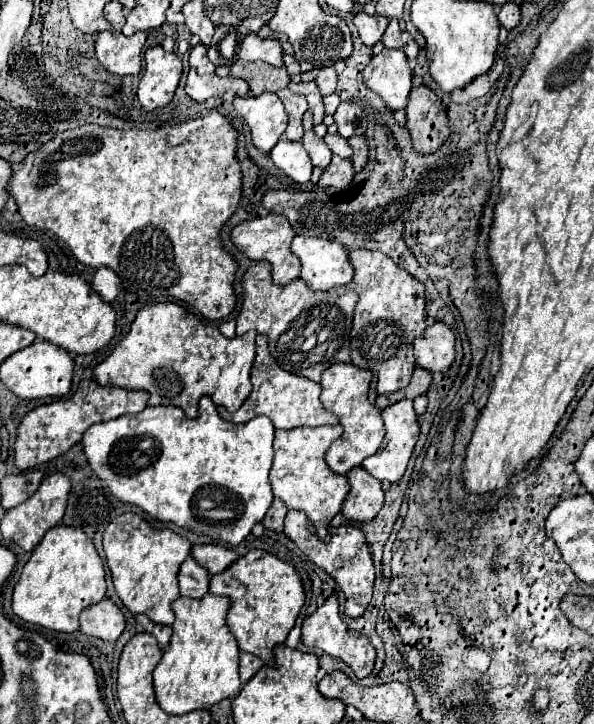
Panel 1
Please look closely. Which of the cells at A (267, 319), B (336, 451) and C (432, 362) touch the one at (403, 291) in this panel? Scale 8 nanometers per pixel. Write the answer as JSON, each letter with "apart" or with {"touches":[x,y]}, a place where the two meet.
{"A":{"touches":[351,324]},"B":{"touches":[361,367]},"C":{"touches":[413,343]}}

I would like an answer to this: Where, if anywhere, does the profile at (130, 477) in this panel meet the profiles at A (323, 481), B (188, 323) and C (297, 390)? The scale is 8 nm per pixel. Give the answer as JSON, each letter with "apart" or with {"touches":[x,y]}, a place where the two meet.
{"A":{"touches":[271,465]},"B":{"touches":[183,410]},"C":{"touches":[247,421]}}

